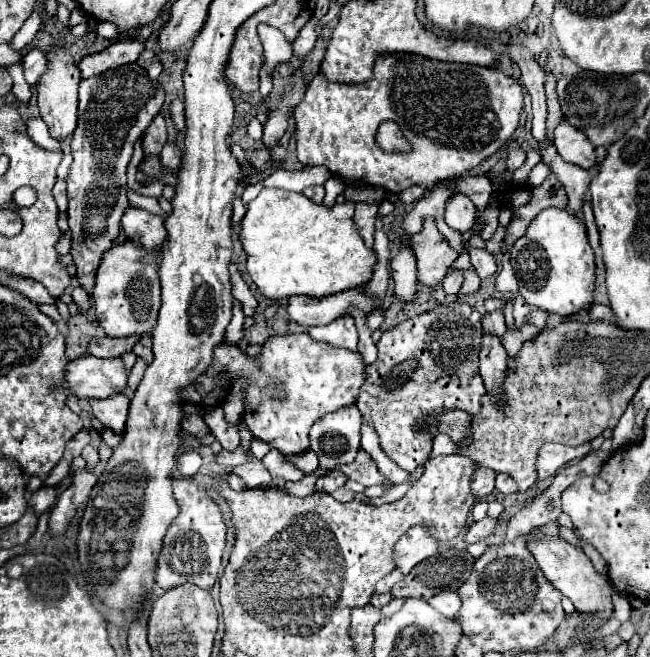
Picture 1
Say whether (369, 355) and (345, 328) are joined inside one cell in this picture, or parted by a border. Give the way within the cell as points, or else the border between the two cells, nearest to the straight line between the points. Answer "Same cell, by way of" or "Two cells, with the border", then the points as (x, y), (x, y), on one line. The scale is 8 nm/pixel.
Two cells, with the border (353, 316), (353, 320), (355, 321), (355, 326), (357, 327), (359, 337), (358, 352)

